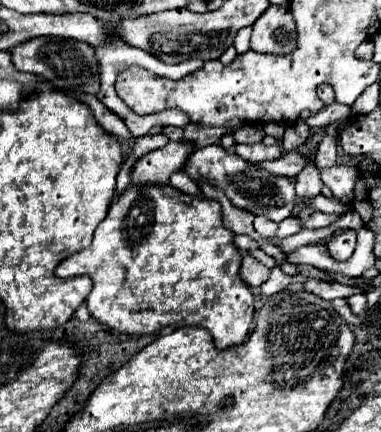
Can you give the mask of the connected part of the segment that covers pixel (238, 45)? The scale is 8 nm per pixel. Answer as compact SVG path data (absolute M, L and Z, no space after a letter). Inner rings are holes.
M245 27L237 33L235 37L235 43L233 47L237 49L237 53L243 53L243 51L249 51L249 37L251 37L251 27Z

